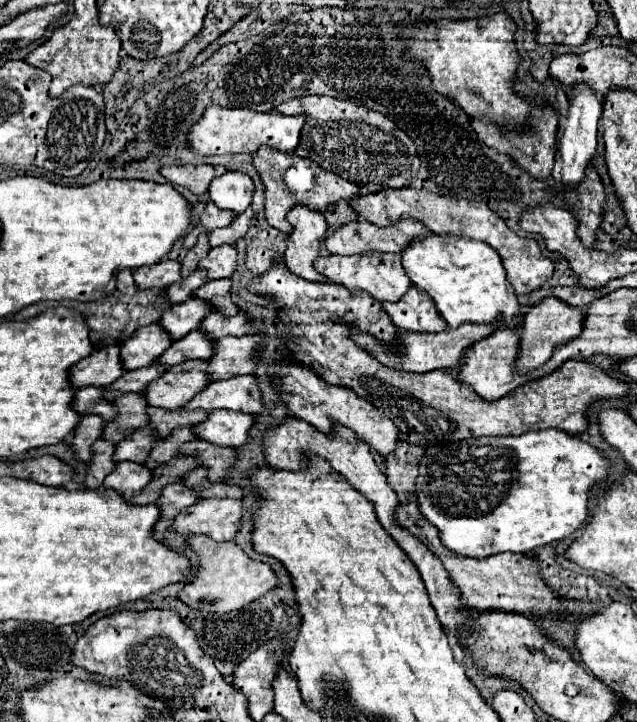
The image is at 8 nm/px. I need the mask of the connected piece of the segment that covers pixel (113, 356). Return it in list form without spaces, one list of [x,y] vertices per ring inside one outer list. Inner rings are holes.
[[[108,346],[94,350],[88,358],[82,358],[72,366],[70,380],[72,386],[84,388],[84,386],[108,386],[116,382],[124,374],[124,364],[120,360],[120,346]]]

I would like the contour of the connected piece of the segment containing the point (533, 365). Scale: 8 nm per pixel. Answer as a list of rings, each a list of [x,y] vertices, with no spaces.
[[[546,296],[538,304],[530,306],[524,314],[524,326],[520,334],[520,354],[516,358],[516,372],[520,376],[528,376],[530,372],[542,368],[552,358],[556,346],[570,342],[582,334],[584,318],[586,318],[584,310],[578,310],[554,296]]]

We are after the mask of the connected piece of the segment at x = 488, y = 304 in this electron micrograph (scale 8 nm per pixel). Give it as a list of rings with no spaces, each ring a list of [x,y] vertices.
[[[428,236],[414,240],[406,252],[402,252],[402,264],[412,282],[428,292],[438,312],[456,328],[464,322],[470,324],[496,324],[496,328],[520,328],[522,310],[514,294],[512,284],[506,278],[502,260],[494,248],[486,242],[474,242],[466,238],[442,238]]]

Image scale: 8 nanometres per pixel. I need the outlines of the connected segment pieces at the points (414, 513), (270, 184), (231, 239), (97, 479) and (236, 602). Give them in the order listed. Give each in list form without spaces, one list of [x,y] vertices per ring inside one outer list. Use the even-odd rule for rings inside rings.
[[[412,496],[412,500],[408,500],[408,504],[402,504],[398,508],[398,524],[402,524],[414,536],[418,536],[442,560],[450,578],[460,588],[468,608],[476,608],[478,612],[492,612],[492,610],[516,612],[516,614],[524,614],[524,616],[550,618],[550,620],[558,620],[558,622],[568,622],[574,618],[574,614],[570,614],[564,608],[566,600],[562,600],[558,594],[554,594],[554,590],[542,578],[540,564],[534,558],[516,556],[510,552],[486,556],[486,558],[468,558],[468,556],[460,556],[456,552],[450,552],[448,548],[444,548],[444,544],[440,540],[440,532],[432,524],[428,524],[424,514],[420,514],[416,496]]]
[[[264,146],[264,148],[260,148],[260,152],[256,152],[254,166],[266,184],[268,224],[272,224],[274,228],[278,228],[286,234],[292,232],[292,224],[286,220],[286,214],[290,212],[290,208],[308,206],[308,208],[316,208],[316,212],[324,212],[328,208],[336,208],[340,200],[348,202],[348,200],[360,196],[356,184],[342,180],[340,176],[320,168],[318,164],[314,164],[308,158],[300,158],[296,154],[286,154],[276,148],[270,148],[270,146]]]
[[[248,208],[244,210],[242,214],[238,214],[230,226],[226,228],[216,228],[210,232],[210,246],[220,246],[220,244],[236,244],[236,240],[244,238],[248,228],[250,228],[250,222],[252,222],[252,216],[254,212]]]
[[[98,440],[98,444],[94,446],[94,458],[90,462],[88,476],[84,482],[86,488],[100,488],[104,478],[108,476],[108,472],[116,470],[114,450],[116,450],[116,444],[110,444],[106,440]]]
[[[196,534],[196,536],[188,536],[188,544],[196,550],[196,554],[200,558],[200,566],[198,566],[196,578],[178,592],[178,598],[184,604],[188,604],[190,608],[196,608],[196,610],[202,610],[208,614],[226,614],[226,612],[248,606],[250,602],[258,600],[260,596],[272,592],[272,588],[276,588],[276,584],[278,584],[278,576],[268,564],[264,564],[260,560],[252,560],[232,540],[216,542],[210,536]]]

